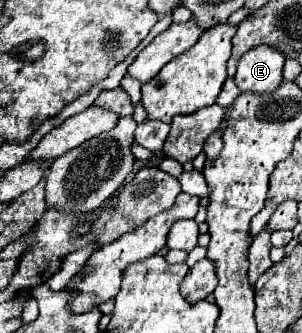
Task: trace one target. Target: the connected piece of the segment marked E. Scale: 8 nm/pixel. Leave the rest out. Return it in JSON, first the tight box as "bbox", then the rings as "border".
{"bbox":[236,46,286,92],"border":[[[256,46],[244,54],[236,70],[236,86],[242,92],[274,92],[282,82],[286,56],[272,46]]]}

